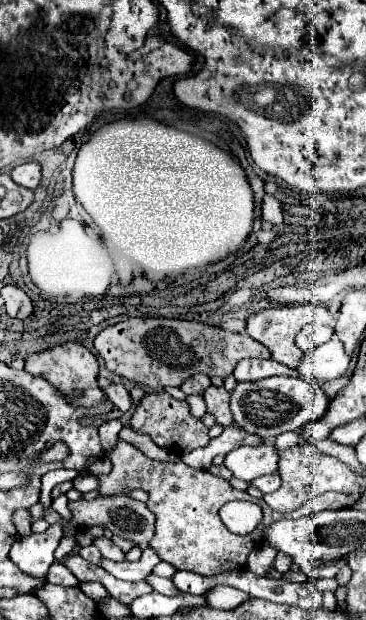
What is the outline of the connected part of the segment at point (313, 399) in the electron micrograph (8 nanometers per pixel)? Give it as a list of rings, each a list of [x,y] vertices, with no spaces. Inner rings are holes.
[[[271,377],[255,383],[237,383],[231,393],[231,413],[235,423],[263,439],[277,437],[285,431],[297,431],[327,413],[331,397],[313,381],[303,377]]]

